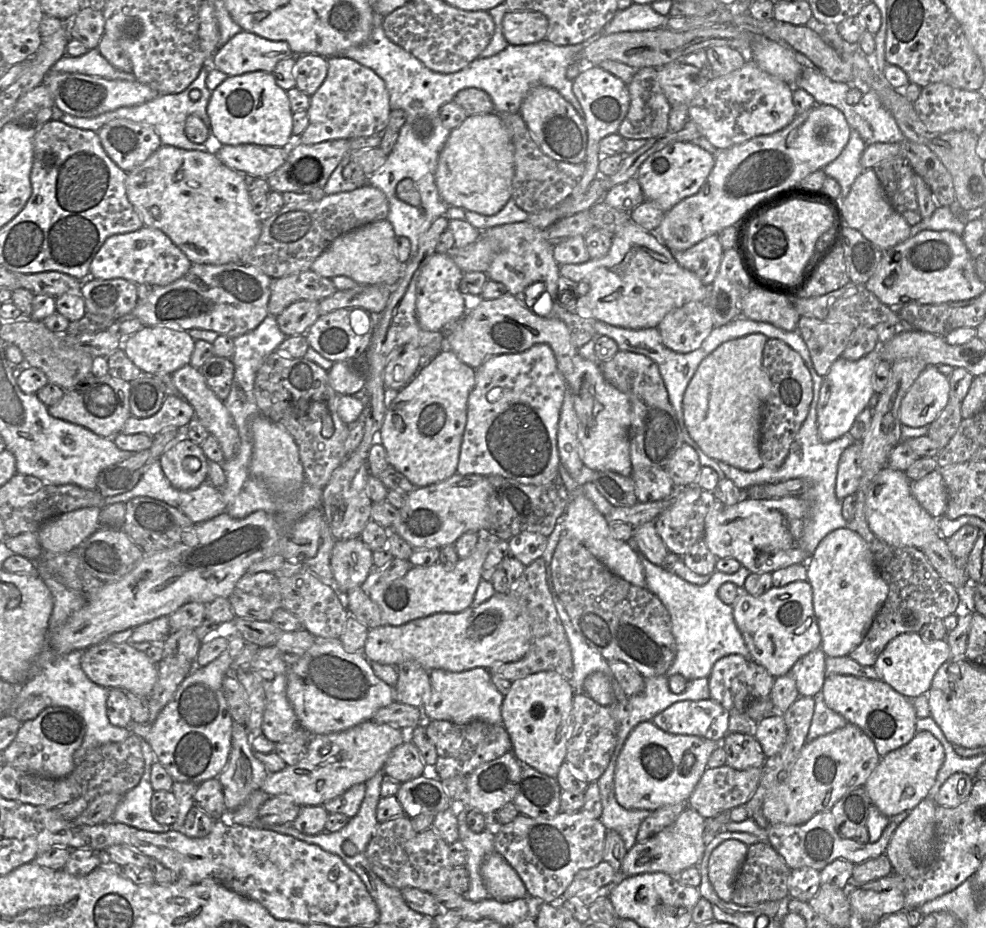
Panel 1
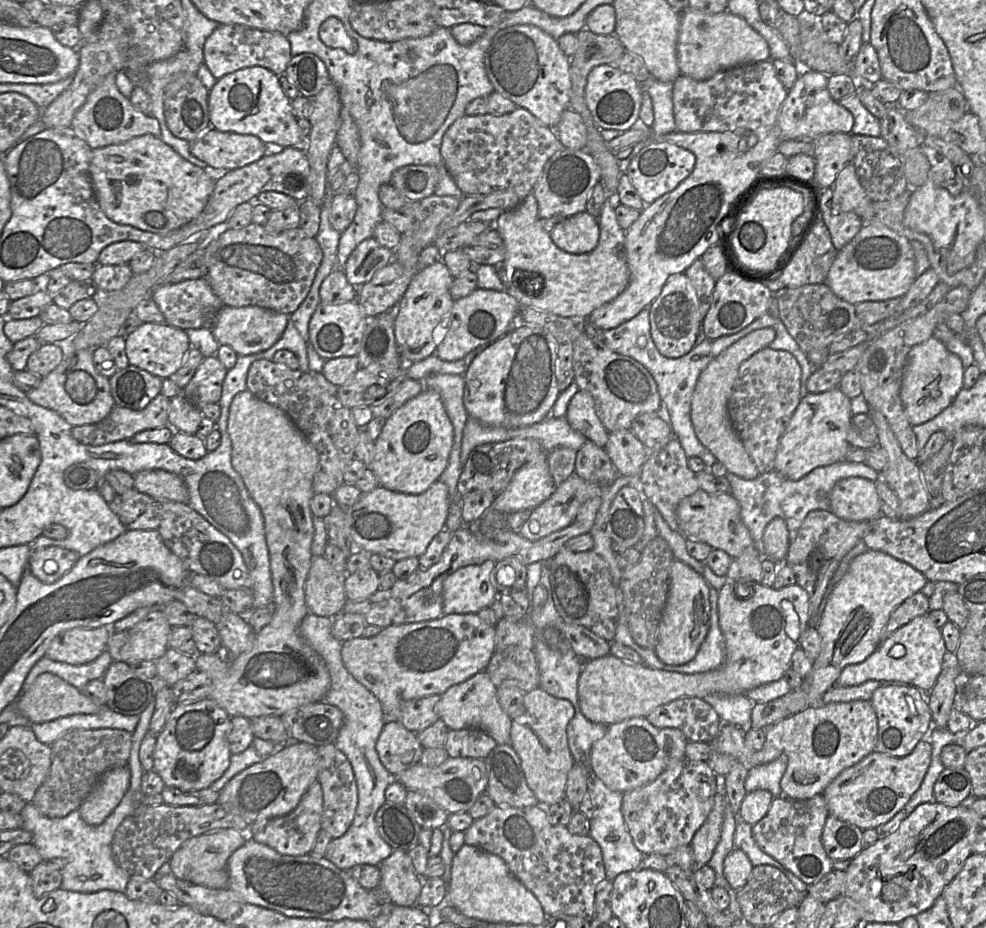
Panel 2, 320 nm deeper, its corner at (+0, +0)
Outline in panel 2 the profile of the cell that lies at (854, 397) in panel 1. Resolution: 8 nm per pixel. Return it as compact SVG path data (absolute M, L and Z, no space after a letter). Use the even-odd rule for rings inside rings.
M838 387L802 397L780 438L775 470L787 479L799 480L817 467L846 460L847 434L853 417L851 400Z

